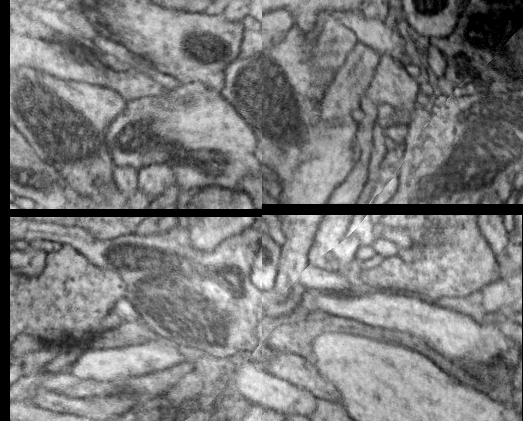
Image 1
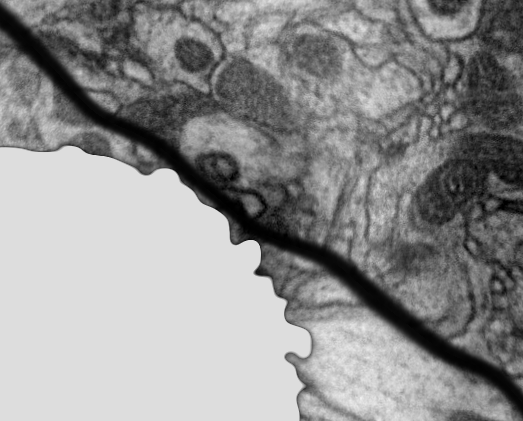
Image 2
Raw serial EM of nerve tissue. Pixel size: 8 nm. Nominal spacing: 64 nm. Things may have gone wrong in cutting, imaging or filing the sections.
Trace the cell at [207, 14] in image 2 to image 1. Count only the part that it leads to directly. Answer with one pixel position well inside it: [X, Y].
[237, 9]

